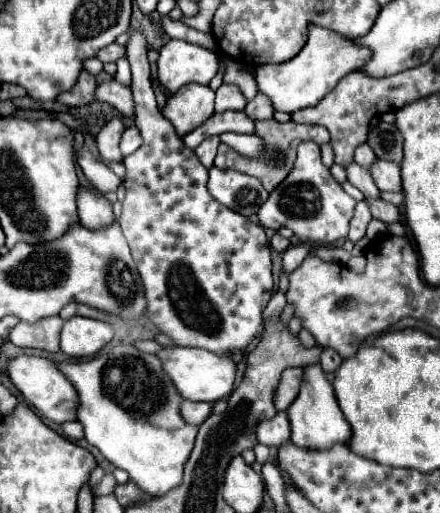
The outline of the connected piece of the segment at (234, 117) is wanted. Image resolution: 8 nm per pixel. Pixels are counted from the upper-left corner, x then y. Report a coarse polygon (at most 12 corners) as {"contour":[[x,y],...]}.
{"contour":[[243,111],[215,113],[183,137],[189,149],[225,131],[253,135]]}

